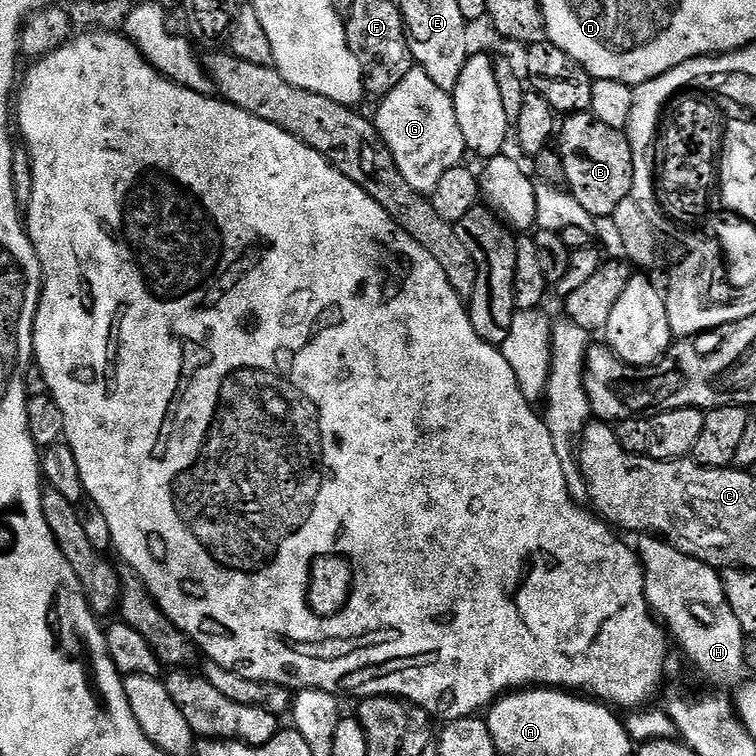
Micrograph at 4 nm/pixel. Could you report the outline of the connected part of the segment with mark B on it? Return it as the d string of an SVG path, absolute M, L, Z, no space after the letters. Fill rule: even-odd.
M591 111L565 115L558 128L558 151L566 170L567 191L592 217L612 216L618 210L618 202L631 197L634 158L627 135L621 129L598 122Z

